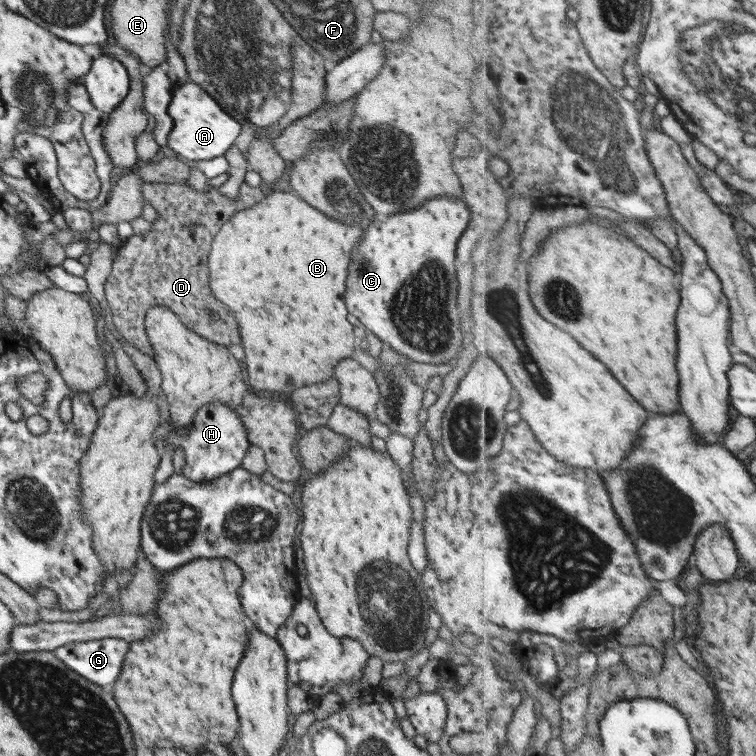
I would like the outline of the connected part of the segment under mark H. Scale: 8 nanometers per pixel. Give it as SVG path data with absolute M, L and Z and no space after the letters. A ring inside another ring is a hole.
M207 403L193 414L190 429L185 436L169 432L163 436L164 447L169 445L171 450L180 446L184 454L181 474L192 481L203 481L217 478L219 475L231 472L241 466L245 451L249 448L245 426L241 416L225 406L225 404Z

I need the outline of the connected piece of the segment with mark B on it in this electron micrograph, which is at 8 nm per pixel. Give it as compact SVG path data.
M273 191L269 195L264 195L263 200L259 200L257 204L249 206L244 210L235 212L213 237L210 244L210 254L208 255L208 288L210 292L221 302L227 306L229 312L233 312L233 316L237 318L237 326L239 326L239 338L241 338L241 346L245 352L245 370L247 370L247 382L250 384L250 390L259 392L278 392L289 395L294 391L299 391L303 387L313 385L318 382L325 382L333 377L333 368L337 366L337 362L353 356L353 350L357 345L353 334L351 334L351 324L345 320L347 318L347 310L343 306L343 294L345 294L345 280L347 280L347 266L349 266L349 252L357 246L357 242L361 239L361 227L357 223L350 224L333 220L329 216L315 210L309 206L301 197L297 197L294 192Z

